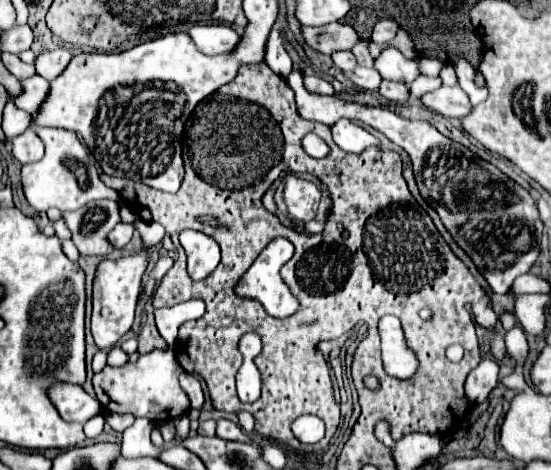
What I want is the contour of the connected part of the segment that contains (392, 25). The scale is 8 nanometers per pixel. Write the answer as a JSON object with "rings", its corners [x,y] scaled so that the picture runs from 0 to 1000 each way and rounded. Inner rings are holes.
{"rings":[[[713,40],[688,43],[675,66],[672,83],[682,91],[704,91],[711,79],[719,79],[724,53]]]}

